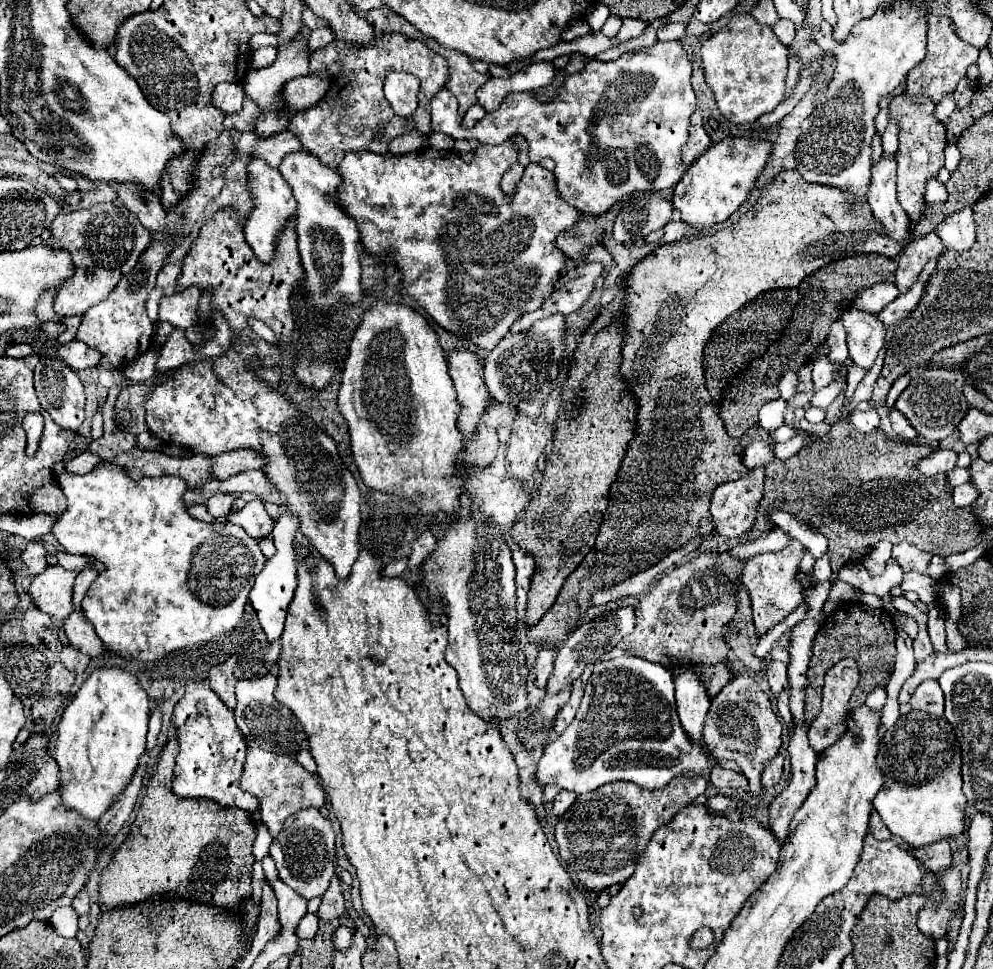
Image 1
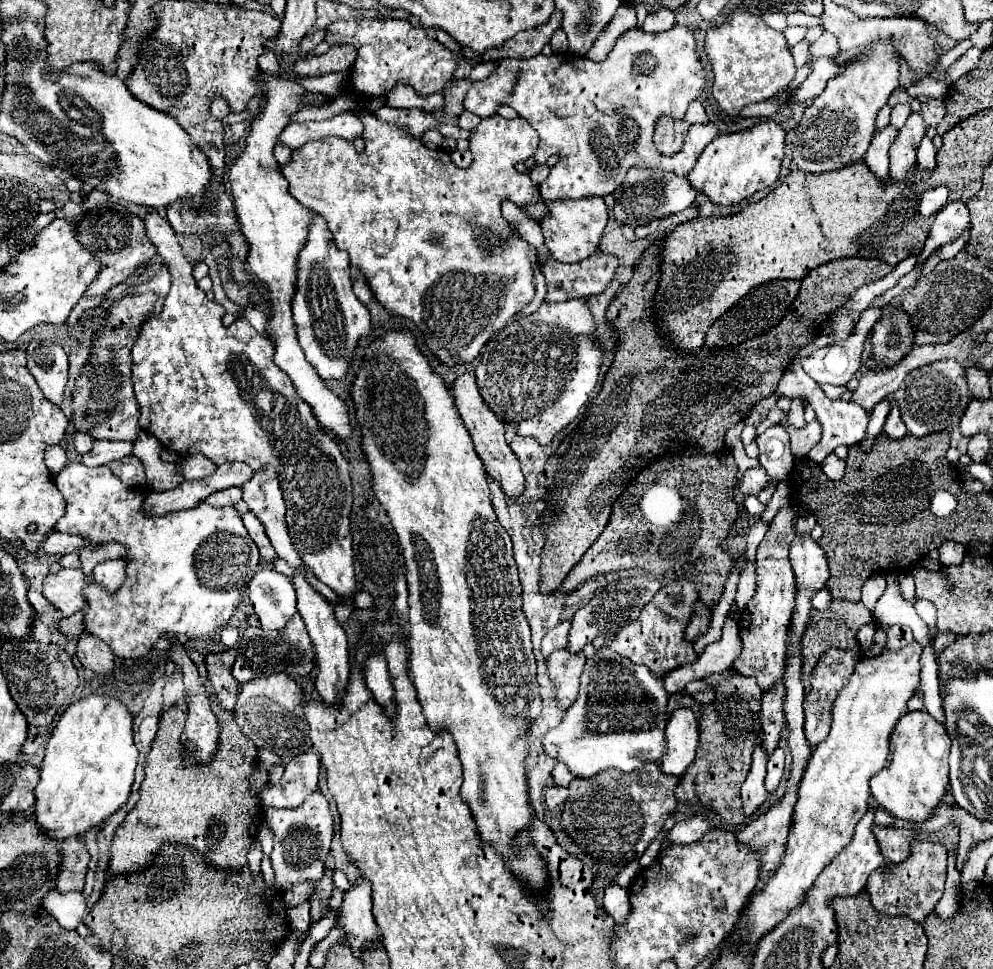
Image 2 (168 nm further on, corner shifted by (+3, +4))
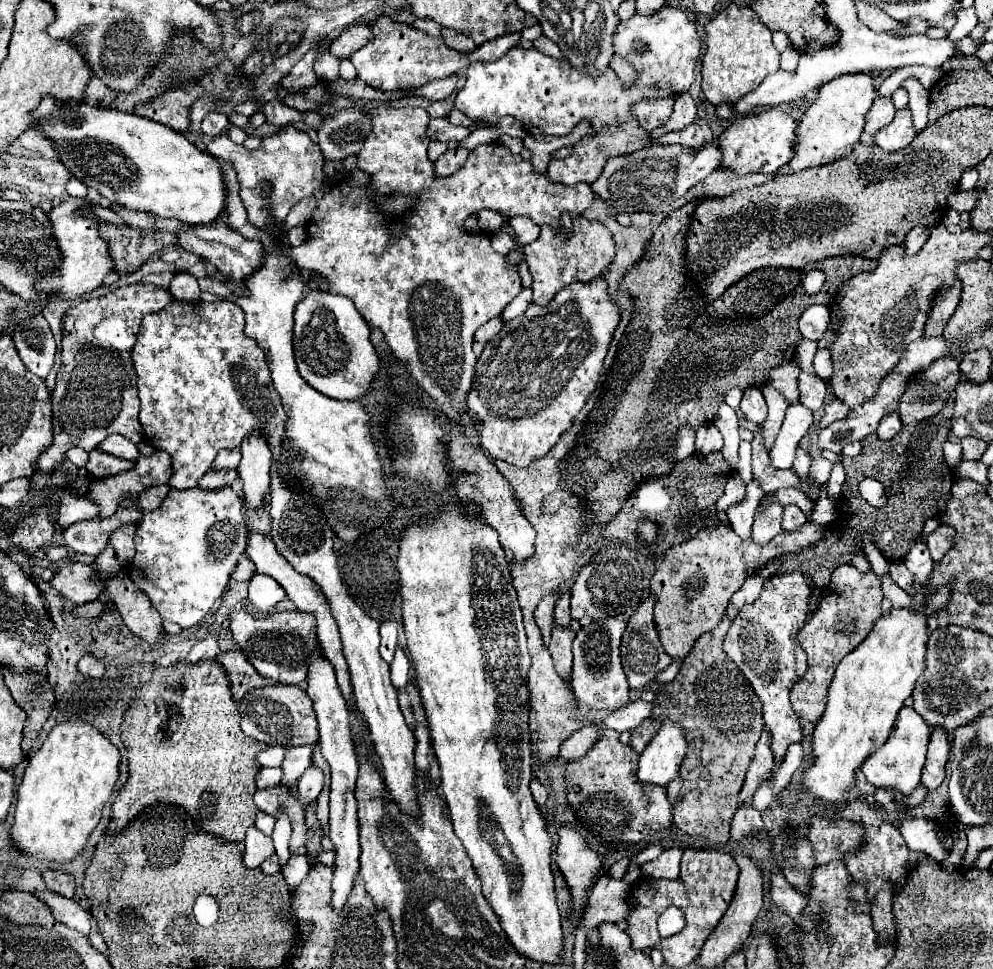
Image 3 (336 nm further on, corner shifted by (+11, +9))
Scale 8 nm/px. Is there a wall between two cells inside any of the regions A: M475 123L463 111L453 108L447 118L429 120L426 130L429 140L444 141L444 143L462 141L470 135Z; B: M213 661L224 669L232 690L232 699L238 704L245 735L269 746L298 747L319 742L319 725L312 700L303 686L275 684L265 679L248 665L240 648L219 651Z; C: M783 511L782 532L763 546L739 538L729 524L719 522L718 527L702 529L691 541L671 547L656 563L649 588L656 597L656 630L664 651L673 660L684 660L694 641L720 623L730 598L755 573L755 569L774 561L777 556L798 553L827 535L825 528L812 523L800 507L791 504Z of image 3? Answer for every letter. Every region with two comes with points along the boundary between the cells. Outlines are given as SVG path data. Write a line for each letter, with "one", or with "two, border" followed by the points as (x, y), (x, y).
A: two, border (446, 118), (454, 125), (463, 125), (469, 128)
B: two, border (274, 684), (250, 688), (239, 702)
C: two, border (809, 520), (798, 530), (782, 532)

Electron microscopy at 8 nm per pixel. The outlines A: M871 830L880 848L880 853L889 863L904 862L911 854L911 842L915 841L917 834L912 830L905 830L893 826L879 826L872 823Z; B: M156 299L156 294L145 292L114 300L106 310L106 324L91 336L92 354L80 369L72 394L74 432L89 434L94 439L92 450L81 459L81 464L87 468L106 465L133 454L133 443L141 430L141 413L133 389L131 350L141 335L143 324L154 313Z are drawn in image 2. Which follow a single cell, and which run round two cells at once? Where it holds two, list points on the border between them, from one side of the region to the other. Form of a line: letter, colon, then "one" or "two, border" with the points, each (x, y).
A: one
B: two, border (94, 441), (96, 439), (129, 440), (132, 443)

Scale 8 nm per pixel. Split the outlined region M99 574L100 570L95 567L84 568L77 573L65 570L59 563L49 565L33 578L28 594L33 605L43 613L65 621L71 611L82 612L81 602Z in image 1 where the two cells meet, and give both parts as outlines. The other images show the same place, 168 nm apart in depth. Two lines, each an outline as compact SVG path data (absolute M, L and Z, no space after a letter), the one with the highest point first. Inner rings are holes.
M59 563L47 566L44 572L36 574L28 590L33 605L49 617L65 621L74 611L72 594L75 577L77 572L65 570Z
M88 567L77 573L77 577L74 580L72 604L74 611L82 612L81 602L87 595L89 587L95 582L97 576L99 576L100 570L95 567Z

